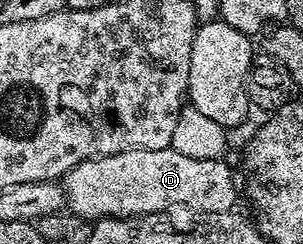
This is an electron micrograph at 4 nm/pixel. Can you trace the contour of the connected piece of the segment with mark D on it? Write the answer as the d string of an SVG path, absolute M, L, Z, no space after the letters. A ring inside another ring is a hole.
M124 149L120 153L111 153L105 157L93 157L90 161L78 163L73 169L68 170L62 178L62 188L67 208L85 219L99 219L102 217L140 217L144 213L157 213L163 209L173 207L187 207L198 213L227 213L233 208L232 205L232 169L227 165L227 160L217 159L190 159L182 155L177 149Z

